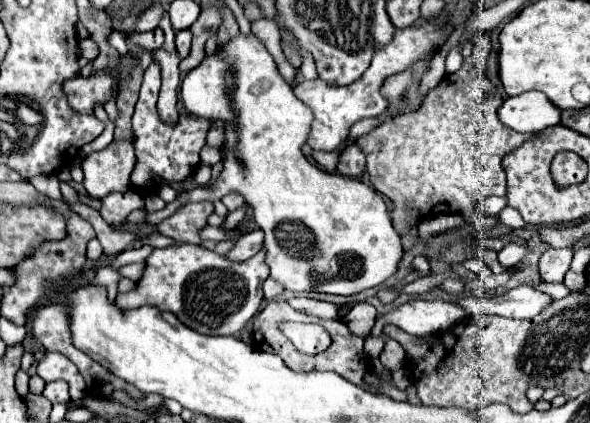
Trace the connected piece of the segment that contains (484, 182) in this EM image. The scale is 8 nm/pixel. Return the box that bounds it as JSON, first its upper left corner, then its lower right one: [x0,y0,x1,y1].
[357,31,531,235]

